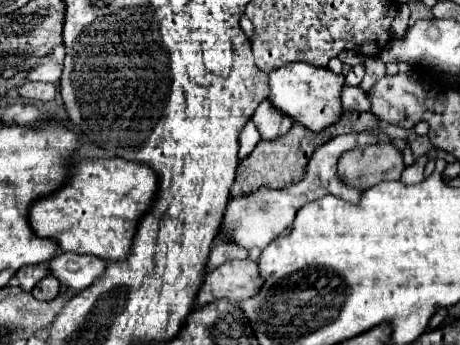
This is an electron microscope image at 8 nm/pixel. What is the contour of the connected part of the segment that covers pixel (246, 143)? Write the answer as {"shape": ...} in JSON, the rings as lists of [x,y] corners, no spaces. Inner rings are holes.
{"shape":[[[250,120],[250,122],[244,126],[242,134],[240,134],[240,158],[246,158],[246,156],[254,150],[254,146],[258,144],[258,140],[260,140],[260,134],[258,134],[254,122]]]}

